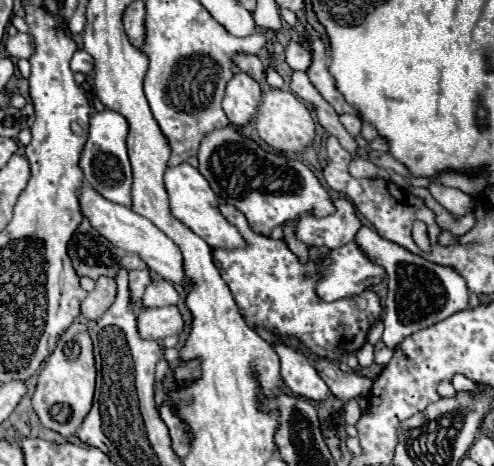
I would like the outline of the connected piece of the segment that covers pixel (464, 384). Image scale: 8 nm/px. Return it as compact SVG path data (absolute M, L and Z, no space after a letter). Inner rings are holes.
M456 375L456 377L454 377L452 385L454 385L454 389L456 389L456 391L470 391L470 393L478 391L478 385L476 385L474 381L470 381L470 379L466 379L466 377L460 377L460 375Z

